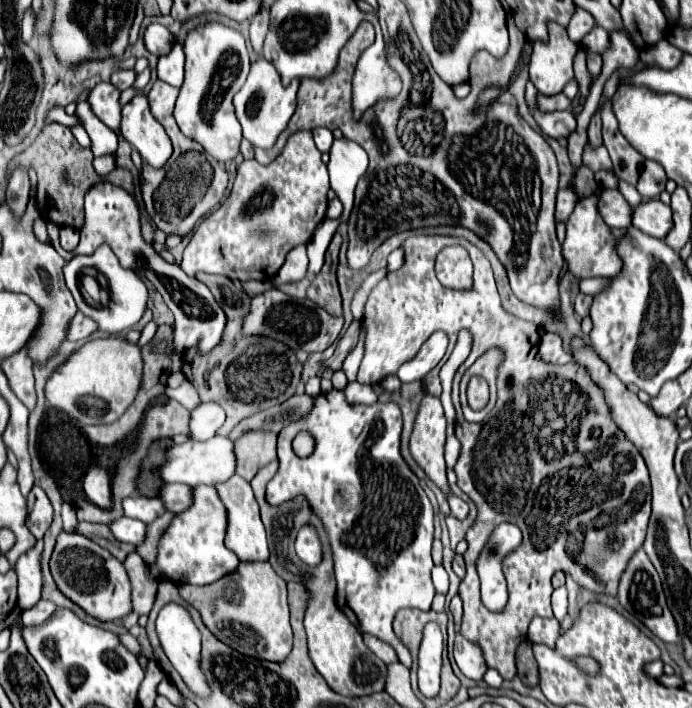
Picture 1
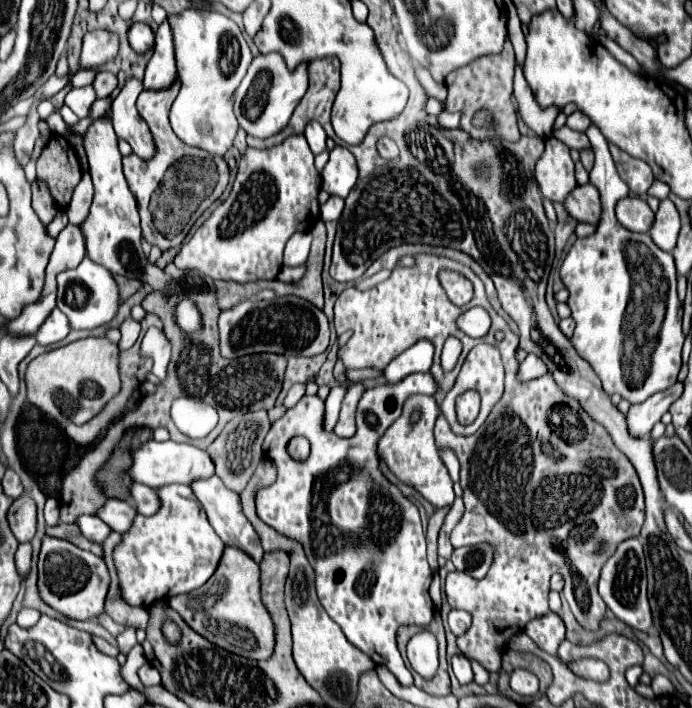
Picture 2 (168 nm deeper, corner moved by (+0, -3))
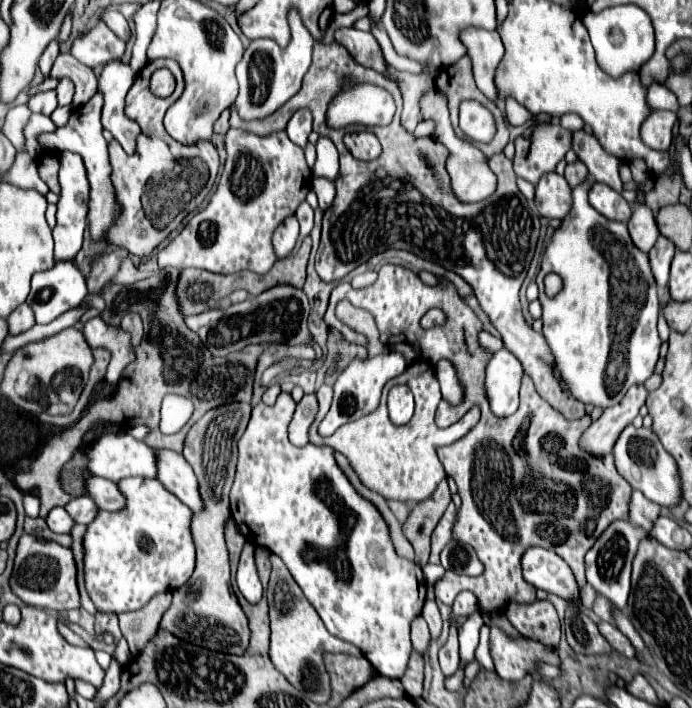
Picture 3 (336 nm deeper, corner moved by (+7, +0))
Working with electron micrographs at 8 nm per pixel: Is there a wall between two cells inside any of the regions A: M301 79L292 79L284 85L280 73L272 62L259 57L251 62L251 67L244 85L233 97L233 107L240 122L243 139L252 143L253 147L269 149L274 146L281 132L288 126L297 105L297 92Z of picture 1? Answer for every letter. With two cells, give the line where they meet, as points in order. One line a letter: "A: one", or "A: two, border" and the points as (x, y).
A: one

